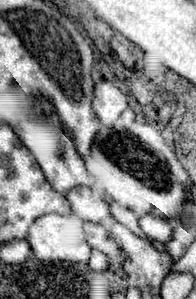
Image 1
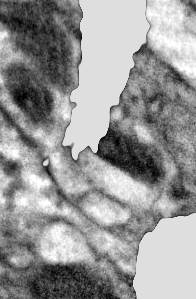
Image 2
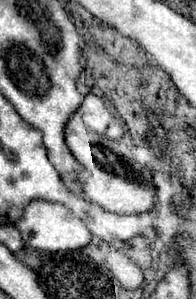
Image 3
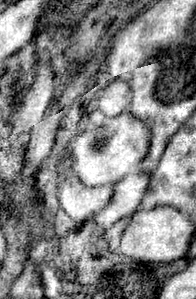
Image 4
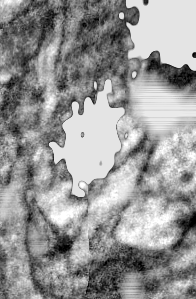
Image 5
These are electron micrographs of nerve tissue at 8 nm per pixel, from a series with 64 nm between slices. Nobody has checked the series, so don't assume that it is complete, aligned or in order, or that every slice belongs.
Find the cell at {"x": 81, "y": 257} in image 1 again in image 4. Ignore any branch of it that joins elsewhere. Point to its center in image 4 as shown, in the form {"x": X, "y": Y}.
{"x": 162, "y": 236}

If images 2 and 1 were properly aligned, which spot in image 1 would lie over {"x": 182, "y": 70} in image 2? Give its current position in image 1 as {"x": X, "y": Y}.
{"x": 191, "y": 77}

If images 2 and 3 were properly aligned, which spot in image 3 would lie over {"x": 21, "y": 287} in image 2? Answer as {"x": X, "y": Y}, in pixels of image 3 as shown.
{"x": 20, "y": 273}

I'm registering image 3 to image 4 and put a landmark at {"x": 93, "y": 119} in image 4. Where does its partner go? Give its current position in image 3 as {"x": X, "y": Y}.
{"x": 114, "y": 136}

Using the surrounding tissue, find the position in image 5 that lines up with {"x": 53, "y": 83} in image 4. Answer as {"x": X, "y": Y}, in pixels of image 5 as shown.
{"x": 62, "y": 93}

